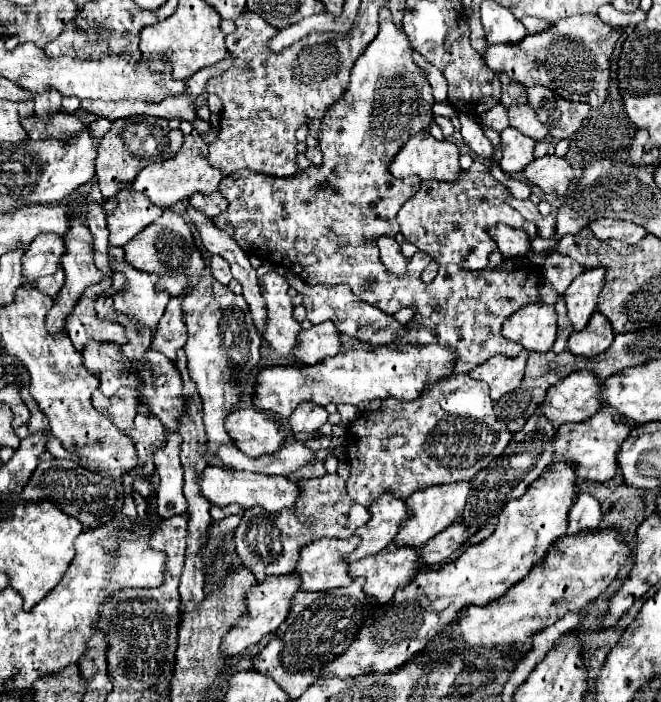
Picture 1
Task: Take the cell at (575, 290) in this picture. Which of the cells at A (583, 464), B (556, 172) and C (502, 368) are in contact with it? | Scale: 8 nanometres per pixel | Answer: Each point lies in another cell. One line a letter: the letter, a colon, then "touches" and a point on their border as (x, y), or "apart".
A: apart
B: apart
C: apart

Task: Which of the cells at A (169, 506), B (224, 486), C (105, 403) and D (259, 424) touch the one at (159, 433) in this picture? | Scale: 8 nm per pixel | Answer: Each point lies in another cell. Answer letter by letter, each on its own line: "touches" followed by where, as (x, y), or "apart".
A: touches (157, 450)
B: apart
C: touches (133, 423)
D: apart

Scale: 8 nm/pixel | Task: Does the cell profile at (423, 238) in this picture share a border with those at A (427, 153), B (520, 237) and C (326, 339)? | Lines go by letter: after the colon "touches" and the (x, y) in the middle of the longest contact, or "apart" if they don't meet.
A: touches (443, 181)
B: touches (509, 226)
C: apart

